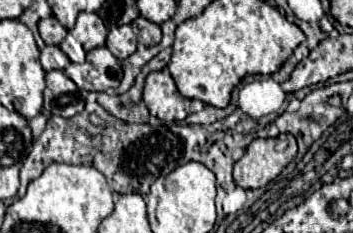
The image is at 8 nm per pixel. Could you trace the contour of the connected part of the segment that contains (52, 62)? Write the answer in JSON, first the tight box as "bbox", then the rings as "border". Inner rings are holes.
{"bbox":[41,45,69,71],"border":[[[47,45],[43,51],[41,51],[41,65],[45,71],[51,71],[51,69],[65,69],[69,65],[69,57],[57,47],[57,45]]]}

